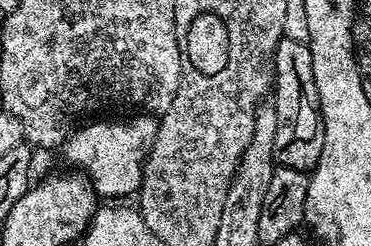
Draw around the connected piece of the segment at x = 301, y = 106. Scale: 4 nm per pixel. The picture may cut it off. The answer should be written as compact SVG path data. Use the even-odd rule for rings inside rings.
M283 37L273 55L273 105L277 112L275 161L280 166L310 172L321 160L323 113L319 111L317 80L313 80L311 47L301 40Z

